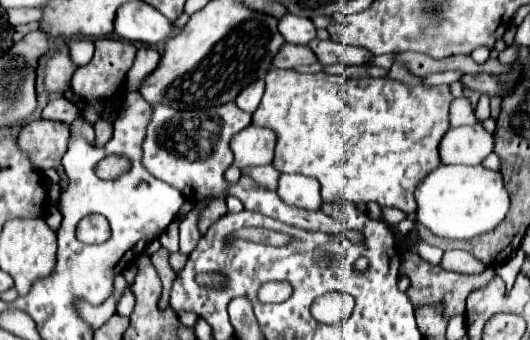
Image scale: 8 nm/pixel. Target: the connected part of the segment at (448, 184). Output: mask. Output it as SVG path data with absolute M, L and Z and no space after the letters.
M441 165L425 177L425 181L415 191L417 199L417 221L423 223L431 233L445 239L471 239L493 231L509 211L509 193L503 185L503 175L499 171L485 169L483 165Z

